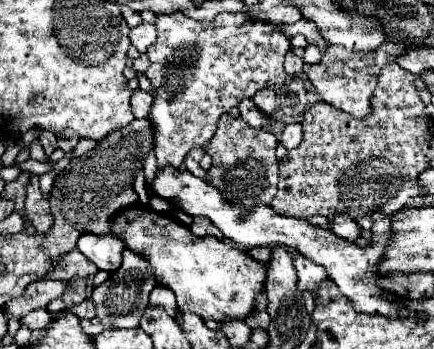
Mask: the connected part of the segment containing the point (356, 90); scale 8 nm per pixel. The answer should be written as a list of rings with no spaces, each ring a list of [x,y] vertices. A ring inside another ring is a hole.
[[[330,48],[324,54],[324,58],[322,58],[320,64],[304,66],[304,70],[308,74],[308,80],[316,86],[316,90],[322,94],[322,98],[328,104],[332,104],[332,106],[336,106],[336,108],[352,114],[354,118],[364,118],[364,116],[368,116],[372,112],[370,98],[372,98],[372,92],[374,92],[374,88],[378,84],[378,74],[364,74],[360,70],[350,68],[346,62],[342,62],[340,58],[336,58],[336,54],[332,58],[330,56]]]

